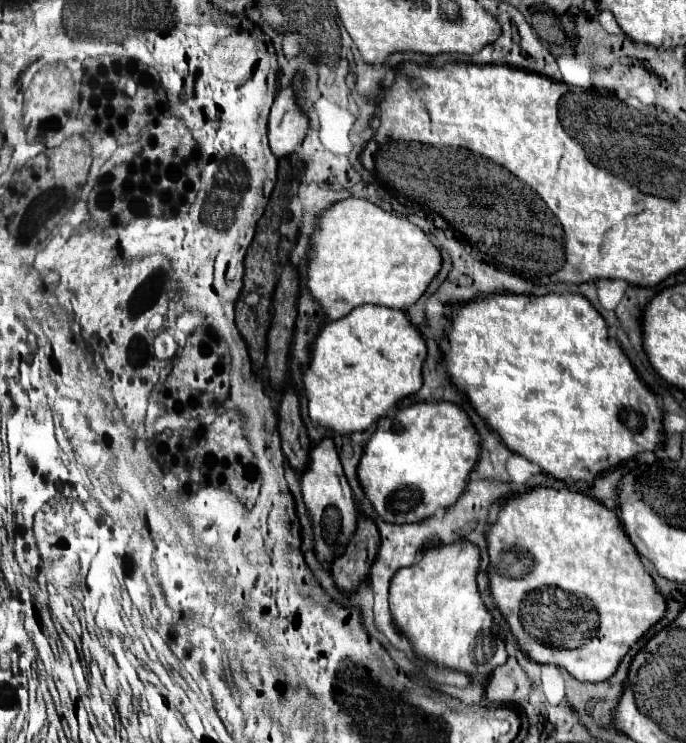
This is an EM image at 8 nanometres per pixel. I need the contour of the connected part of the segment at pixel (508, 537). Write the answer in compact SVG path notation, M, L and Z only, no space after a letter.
M543 486L529 488L523 494L513 494L511 498L507 498L503 502L497 520L489 524L487 552L489 552L489 590L491 590L491 596L493 596L495 606L499 608L503 618L507 620L519 648L531 660L535 660L537 664L555 664L555 666L567 670L573 678L577 678L581 682L603 682L603 680L607 680L609 674L613 674L613 670L617 668L619 660L635 644L635 640L641 638L665 614L665 600L655 590L651 574L641 564L641 556L637 554L637 550L629 542L629 538L623 534L617 514L613 510L607 510L601 502L593 500L587 494L573 492L573 490L553 490L553 488L543 488Z

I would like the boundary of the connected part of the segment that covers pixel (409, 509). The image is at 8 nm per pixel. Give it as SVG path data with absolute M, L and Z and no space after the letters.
M417 402L403 410L397 410L393 416L379 420L375 434L363 448L361 462L357 466L359 484L375 508L375 512L389 524L411 524L421 522L439 510L445 510L457 502L465 490L469 472L477 462L477 432L467 418L467 414L455 404L427 404Z

